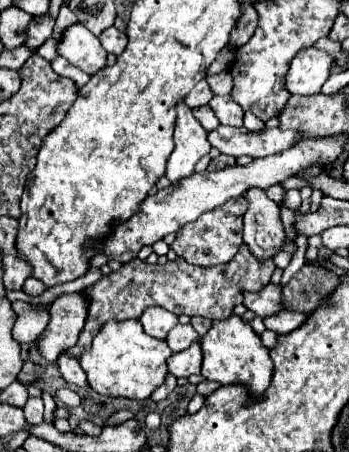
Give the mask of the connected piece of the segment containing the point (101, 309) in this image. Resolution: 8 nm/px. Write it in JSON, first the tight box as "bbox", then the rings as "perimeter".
{"bbox":[67,245,273,359],"perimeter":[[[245,245],[237,251],[235,259],[215,267],[197,267],[181,257],[165,265],[147,265],[141,259],[133,259],[125,263],[119,271],[105,275],[101,281],[83,291],[89,297],[89,317],[77,345],[71,347],[67,353],[79,359],[91,347],[93,337],[105,321],[139,319],[141,313],[153,305],[163,307],[175,315],[199,315],[211,321],[223,321],[231,315],[233,307],[241,303],[241,291],[257,291],[257,287],[269,283],[273,269],[273,259],[269,259],[269,263],[257,263],[257,259],[249,255],[249,249],[245,249]]]}

